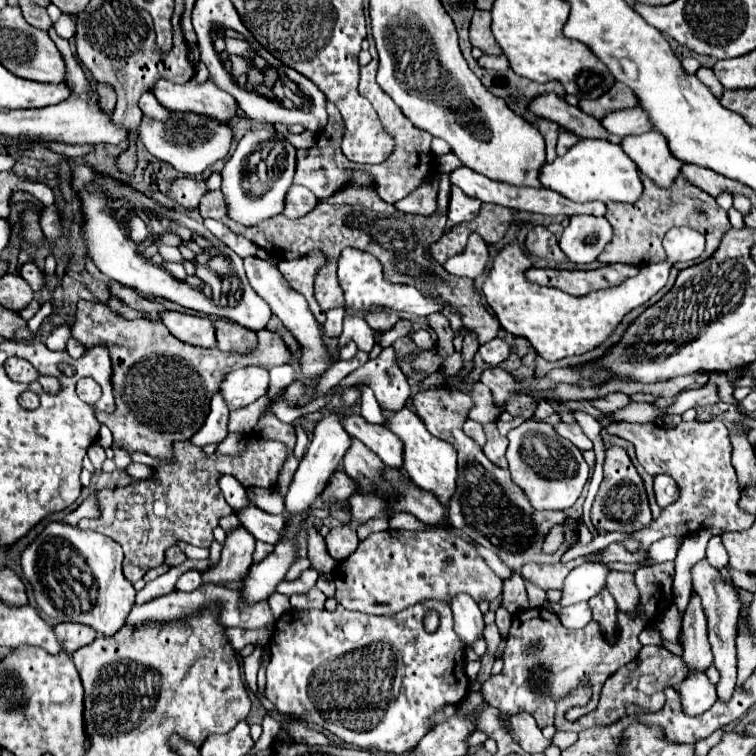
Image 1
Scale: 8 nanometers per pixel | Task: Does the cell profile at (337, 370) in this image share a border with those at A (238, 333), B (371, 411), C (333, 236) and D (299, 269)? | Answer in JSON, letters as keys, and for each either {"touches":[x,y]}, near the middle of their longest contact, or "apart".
{"A":"apart","B":"apart","C":"apart","D":"apart"}

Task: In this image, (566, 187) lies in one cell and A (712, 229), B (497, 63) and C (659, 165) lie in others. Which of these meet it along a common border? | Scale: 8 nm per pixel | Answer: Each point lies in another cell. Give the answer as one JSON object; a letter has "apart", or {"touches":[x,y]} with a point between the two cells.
{"A":{"touches":[635,200]},"B":"apart","C":{"touches":[631,158]}}

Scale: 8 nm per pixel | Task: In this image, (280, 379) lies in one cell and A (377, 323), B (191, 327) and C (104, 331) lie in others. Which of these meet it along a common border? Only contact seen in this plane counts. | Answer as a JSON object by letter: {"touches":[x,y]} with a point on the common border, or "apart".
{"A":"apart","B":"apart","C":{"touches":[278,365]}}

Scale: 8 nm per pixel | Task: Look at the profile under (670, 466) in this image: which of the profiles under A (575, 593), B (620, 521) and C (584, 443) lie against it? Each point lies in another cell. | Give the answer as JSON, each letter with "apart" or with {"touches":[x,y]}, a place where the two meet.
{"A":{"touches":[594,560]},"B":{"touches":[642,527]},"C":"apart"}

